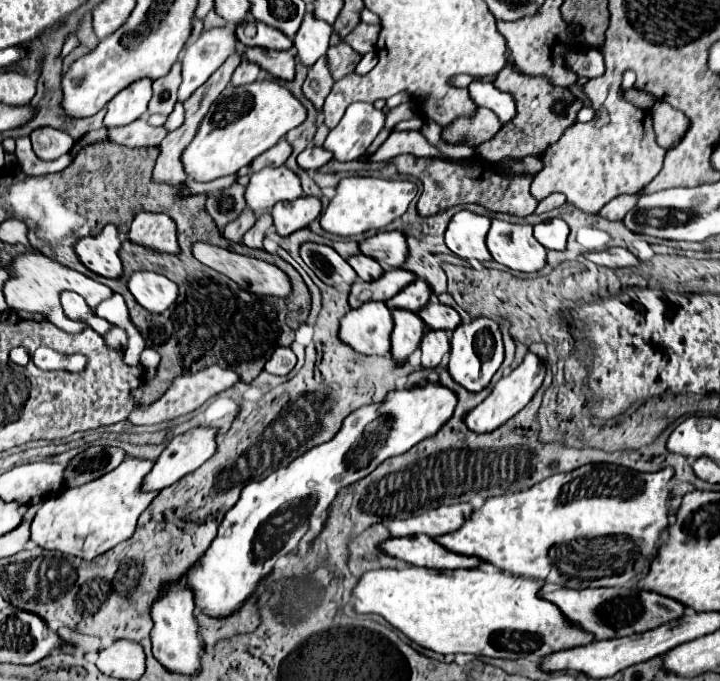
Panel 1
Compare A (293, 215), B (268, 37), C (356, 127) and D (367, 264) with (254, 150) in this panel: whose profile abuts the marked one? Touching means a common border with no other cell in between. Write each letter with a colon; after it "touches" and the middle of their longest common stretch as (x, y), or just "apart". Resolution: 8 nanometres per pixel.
A: apart
B: apart
C: apart
D: apart

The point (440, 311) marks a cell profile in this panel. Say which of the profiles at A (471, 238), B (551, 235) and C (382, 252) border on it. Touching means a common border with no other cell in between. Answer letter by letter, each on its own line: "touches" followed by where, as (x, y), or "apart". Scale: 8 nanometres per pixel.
A: apart
B: apart
C: apart

